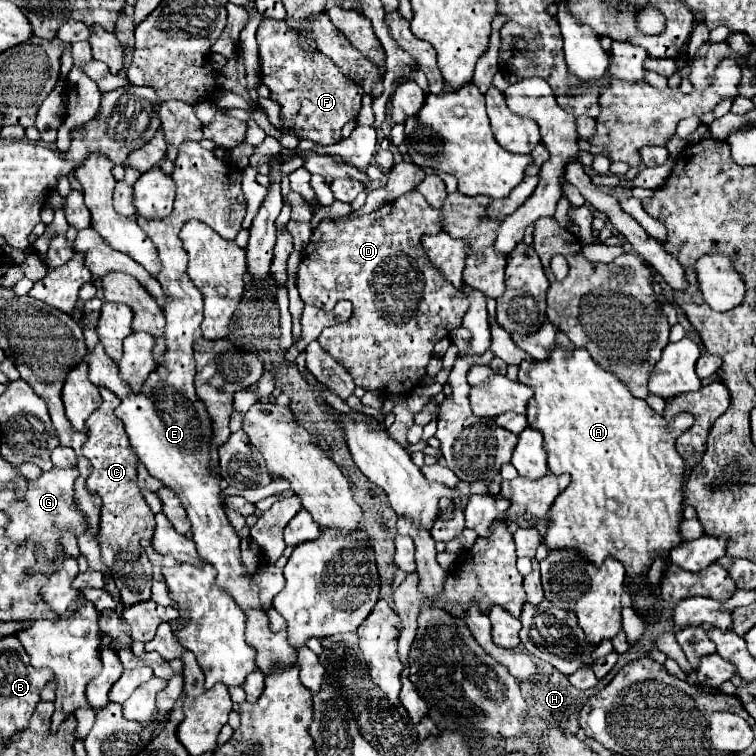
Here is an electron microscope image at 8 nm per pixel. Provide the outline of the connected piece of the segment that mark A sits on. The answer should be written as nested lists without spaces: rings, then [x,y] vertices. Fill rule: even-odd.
[[[555,348],[545,362],[521,362],[519,382],[533,388],[533,404],[527,406],[527,422],[545,436],[547,466],[553,474],[571,474],[571,484],[557,496],[549,512],[549,530],[545,534],[547,550],[577,550],[583,558],[601,566],[605,558],[621,560],[625,566],[625,584],[633,598],[633,610],[647,622],[655,622],[663,614],[659,594],[649,592],[643,574],[649,572],[655,558],[663,558],[663,572],[669,568],[671,548],[683,542],[679,526],[683,520],[683,482],[685,462],[675,450],[675,440],[693,426],[691,414],[679,414],[673,422],[655,414],[643,400],[633,398],[629,388],[611,372],[605,372],[583,348],[571,356],[563,348]]]

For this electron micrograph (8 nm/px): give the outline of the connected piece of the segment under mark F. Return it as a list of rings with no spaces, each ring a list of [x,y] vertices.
[[[265,18],[257,30],[257,44],[259,44],[259,60],[261,60],[261,82],[269,88],[271,100],[275,100],[281,106],[281,118],[283,118],[283,130],[295,132],[299,140],[313,140],[317,144],[335,144],[341,140],[341,128],[355,120],[361,108],[363,90],[349,78],[345,78],[339,68],[321,52],[313,50],[307,52],[299,44],[299,34],[295,30],[289,30],[285,20],[277,22],[271,18]]]

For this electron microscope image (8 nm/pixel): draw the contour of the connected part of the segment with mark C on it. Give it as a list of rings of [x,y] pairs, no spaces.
[[[101,388],[101,396],[101,408],[97,408],[87,420],[87,442],[83,446],[83,456],[93,464],[93,472],[87,478],[87,490],[101,496],[103,500],[101,530],[97,536],[101,546],[101,558],[105,566],[111,568],[113,580],[121,590],[121,600],[125,608],[129,608],[133,604],[151,600],[153,568],[139,542],[141,538],[153,538],[155,514],[151,512],[151,508],[141,496],[141,490],[137,488],[139,460],[129,450],[123,422],[113,414],[113,410],[119,406],[119,398],[107,388]]]

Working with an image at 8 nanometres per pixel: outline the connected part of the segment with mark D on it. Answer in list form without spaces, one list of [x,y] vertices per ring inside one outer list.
[[[417,190],[349,222],[325,218],[313,230],[311,242],[305,246],[303,260],[299,264],[299,296],[305,304],[313,304],[323,310],[331,310],[339,300],[349,300],[353,304],[353,316],[345,324],[325,328],[319,336],[319,344],[351,372],[357,386],[365,390],[381,390],[385,396],[409,394],[423,382],[435,342],[461,326],[461,318],[469,308],[469,302],[465,302],[465,296],[429,264],[421,250],[421,238],[425,234],[441,231],[441,210],[429,208],[427,200],[421,198]]]

